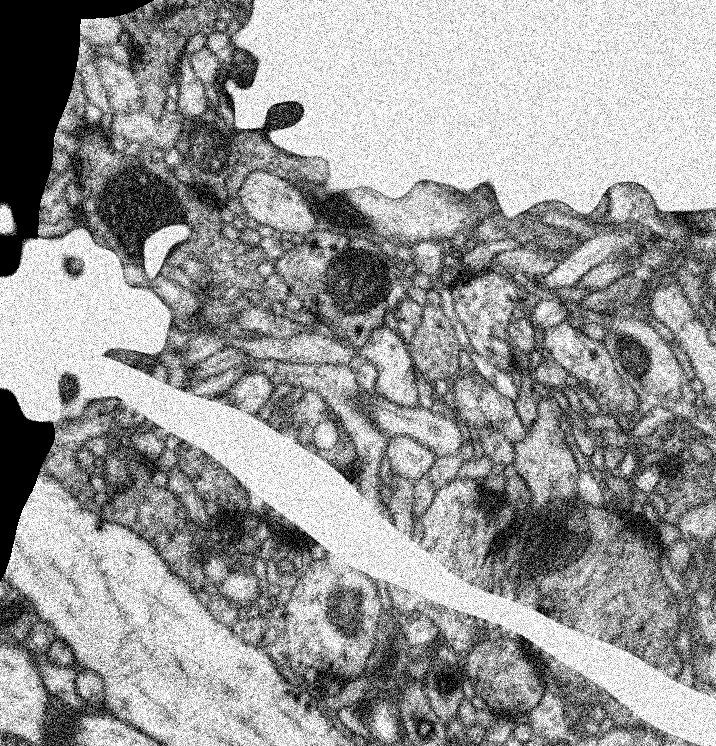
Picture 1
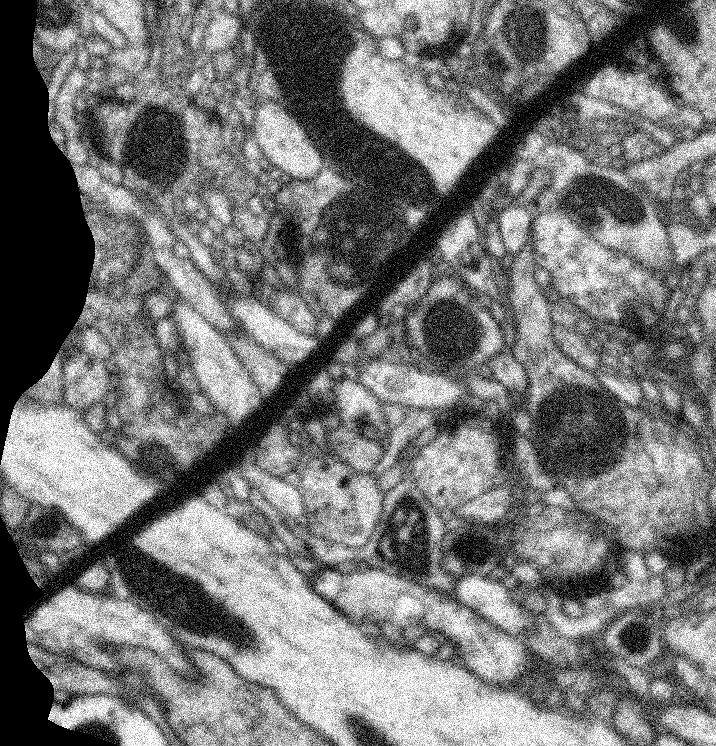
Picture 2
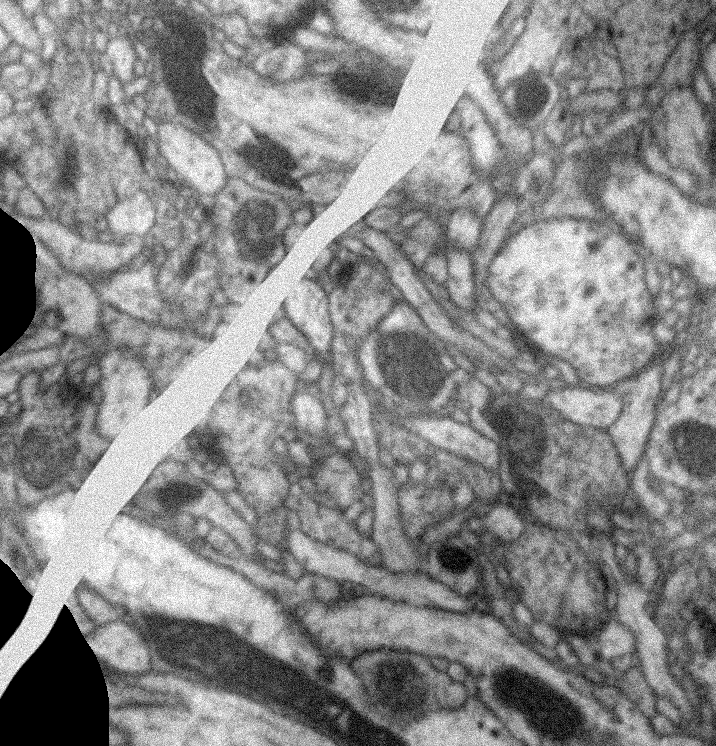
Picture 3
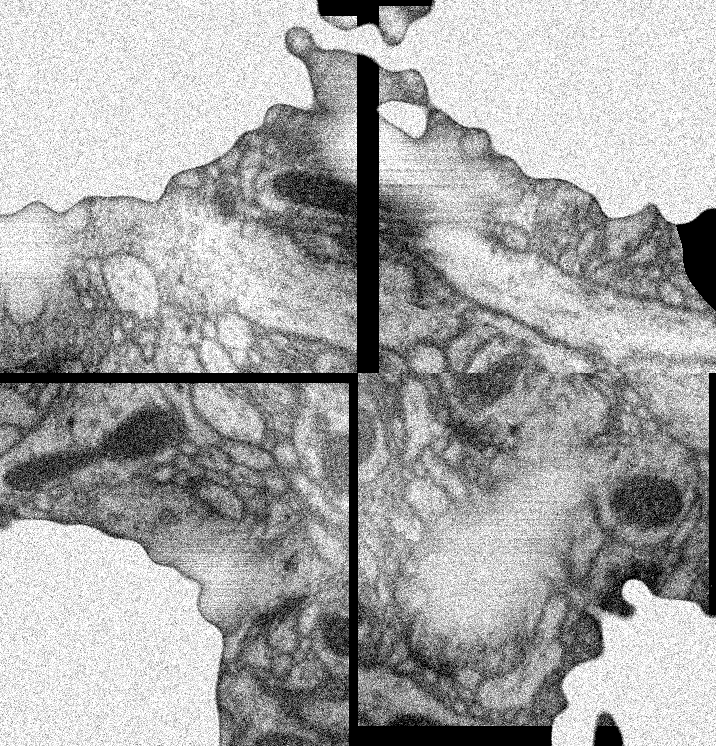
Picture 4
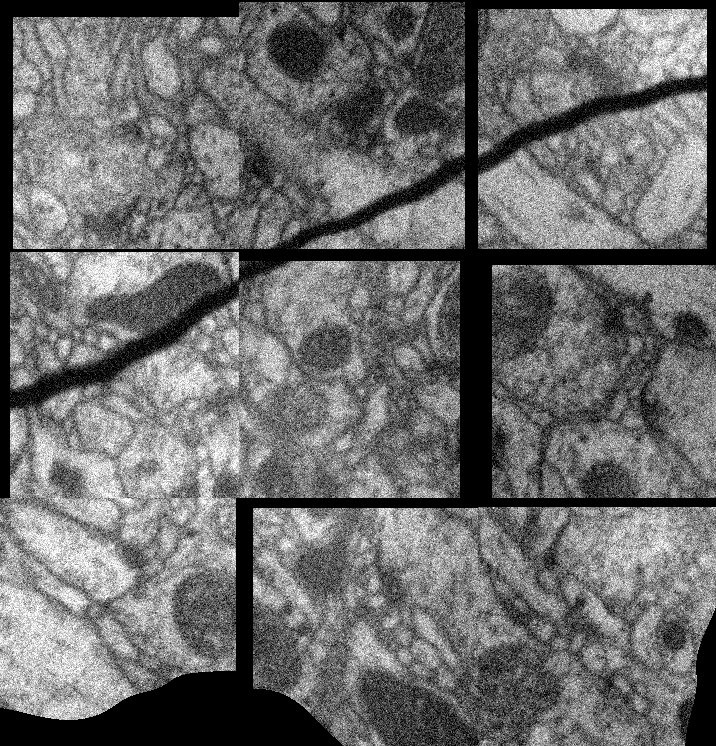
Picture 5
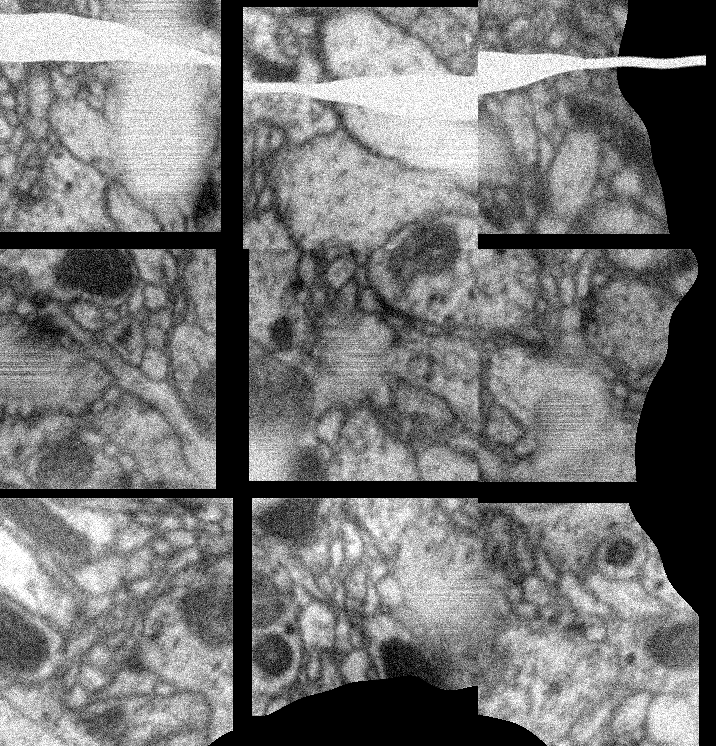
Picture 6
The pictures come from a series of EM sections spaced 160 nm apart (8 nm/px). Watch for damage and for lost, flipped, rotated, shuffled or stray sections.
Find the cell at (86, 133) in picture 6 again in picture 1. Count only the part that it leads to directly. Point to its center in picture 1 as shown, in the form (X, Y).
(273, 203)

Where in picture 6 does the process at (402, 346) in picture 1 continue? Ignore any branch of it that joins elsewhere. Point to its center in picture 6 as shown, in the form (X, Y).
(153, 262)

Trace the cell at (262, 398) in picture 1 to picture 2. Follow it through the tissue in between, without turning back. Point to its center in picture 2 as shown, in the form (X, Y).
(222, 376)

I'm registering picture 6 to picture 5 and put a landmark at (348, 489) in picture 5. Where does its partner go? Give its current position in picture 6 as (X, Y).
(333, 457)

